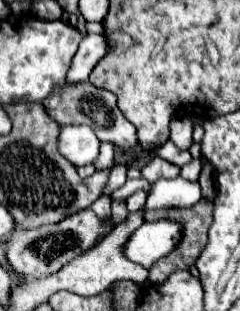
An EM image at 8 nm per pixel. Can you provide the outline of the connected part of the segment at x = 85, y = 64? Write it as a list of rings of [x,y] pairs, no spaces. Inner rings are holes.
[[[86,34],[76,50],[76,56],[72,58],[72,66],[68,70],[68,82],[70,84],[86,82],[92,68],[106,52],[108,52],[108,42],[100,34]]]

